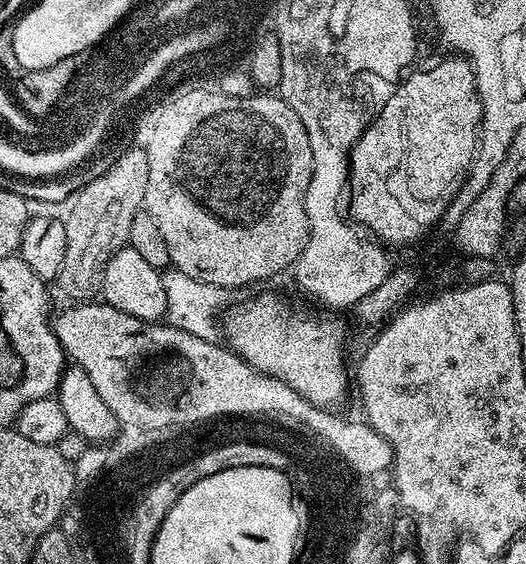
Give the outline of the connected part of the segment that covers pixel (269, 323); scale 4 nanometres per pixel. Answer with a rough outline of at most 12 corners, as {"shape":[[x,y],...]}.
{"shape":[[279,296],[226,311],[226,347],[316,406],[347,392],[343,324]]}

